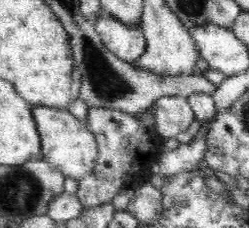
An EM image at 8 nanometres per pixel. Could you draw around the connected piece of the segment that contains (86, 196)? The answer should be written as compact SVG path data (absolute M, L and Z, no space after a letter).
M154 103L147 107L139 118L136 118L136 114L126 114L120 110L108 110L98 106L89 108L86 112L86 122L98 145L98 155L91 173L98 173L96 177L102 177L104 185L108 185L82 187L82 205L96 207L110 204L121 189L140 182L140 173L150 168L150 164L158 157L164 139L159 136L154 126Z

